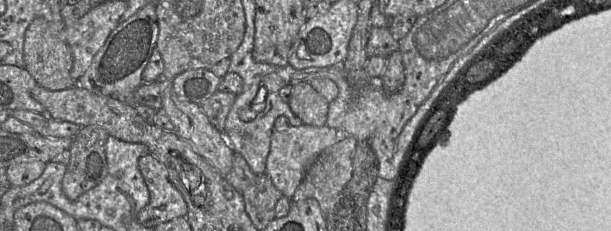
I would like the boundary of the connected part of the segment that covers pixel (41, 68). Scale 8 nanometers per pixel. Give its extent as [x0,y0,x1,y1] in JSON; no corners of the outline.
[24,17,76,91]

